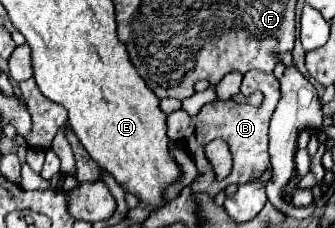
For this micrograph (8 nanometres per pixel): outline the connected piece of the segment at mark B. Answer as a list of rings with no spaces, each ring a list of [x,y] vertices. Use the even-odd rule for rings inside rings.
[[[247,72],[245,78],[243,78],[243,86],[241,86],[241,92],[245,96],[251,96],[253,92],[261,92],[263,94],[263,102],[261,106],[247,106],[247,104],[237,104],[237,102],[219,102],[221,106],[215,106],[215,104],[207,104],[199,110],[197,116],[191,116],[191,126],[193,126],[193,134],[189,140],[185,140],[187,144],[187,150],[189,154],[193,156],[195,164],[197,164],[197,170],[203,174],[199,178],[199,182],[193,182],[191,184],[191,190],[197,194],[197,192],[203,192],[211,198],[217,196],[217,192],[225,190],[225,186],[229,184],[245,184],[245,182],[253,182],[253,180],[259,180],[259,182],[267,182],[271,180],[273,176],[273,170],[271,170],[271,158],[269,158],[269,140],[267,140],[267,128],[269,128],[269,122],[271,122],[271,116],[279,104],[279,98],[281,98],[281,90],[279,90],[279,82],[273,74],[263,74],[263,72]],[[215,138],[223,138],[227,140],[229,148],[231,148],[231,154],[233,154],[233,170],[231,174],[225,178],[225,180],[217,180],[215,174],[211,168],[211,162],[207,160],[205,156],[205,146],[215,140]]]

